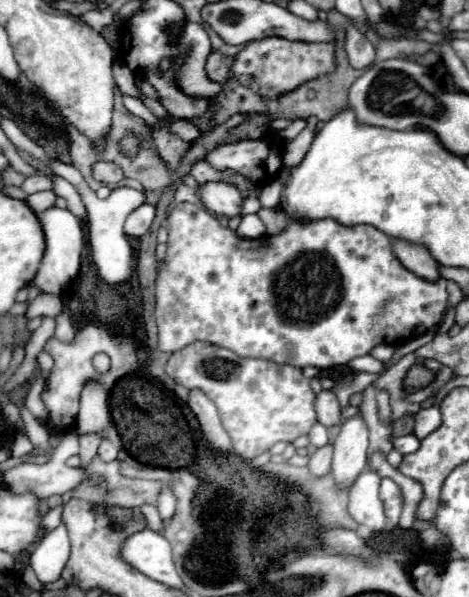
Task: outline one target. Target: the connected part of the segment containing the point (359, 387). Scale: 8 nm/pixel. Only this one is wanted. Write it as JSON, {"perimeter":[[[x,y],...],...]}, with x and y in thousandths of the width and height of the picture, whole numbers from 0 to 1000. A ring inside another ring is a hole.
{"perimeter":[[[744,621],[740,628],[731,628],[719,645],[719,665],[727,682],[744,678],[744,665],[748,658],[774,658],[787,645],[795,645],[800,631],[808,631],[808,625],[778,625],[778,621]]]}

